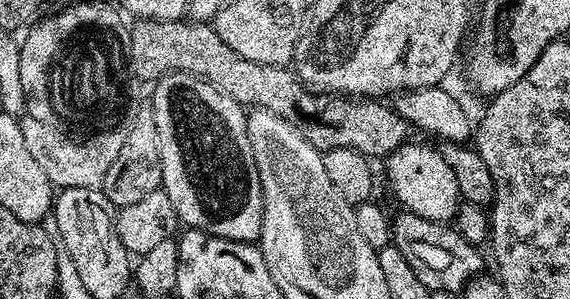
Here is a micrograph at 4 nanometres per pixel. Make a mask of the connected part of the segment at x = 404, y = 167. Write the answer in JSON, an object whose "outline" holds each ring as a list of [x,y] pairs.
{"outline":[[[407,141],[385,156],[386,177],[394,189],[394,195],[405,210],[416,213],[428,221],[449,224],[458,214],[460,196],[456,185],[456,173],[444,161],[437,146]]]}

